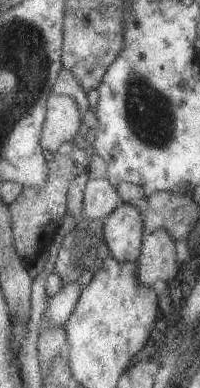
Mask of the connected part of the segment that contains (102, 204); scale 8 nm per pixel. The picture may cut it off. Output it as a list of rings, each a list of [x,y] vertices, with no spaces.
[[[103,177],[103,179],[89,179],[83,189],[81,201],[81,219],[83,221],[97,221],[105,219],[121,205],[117,189]]]

